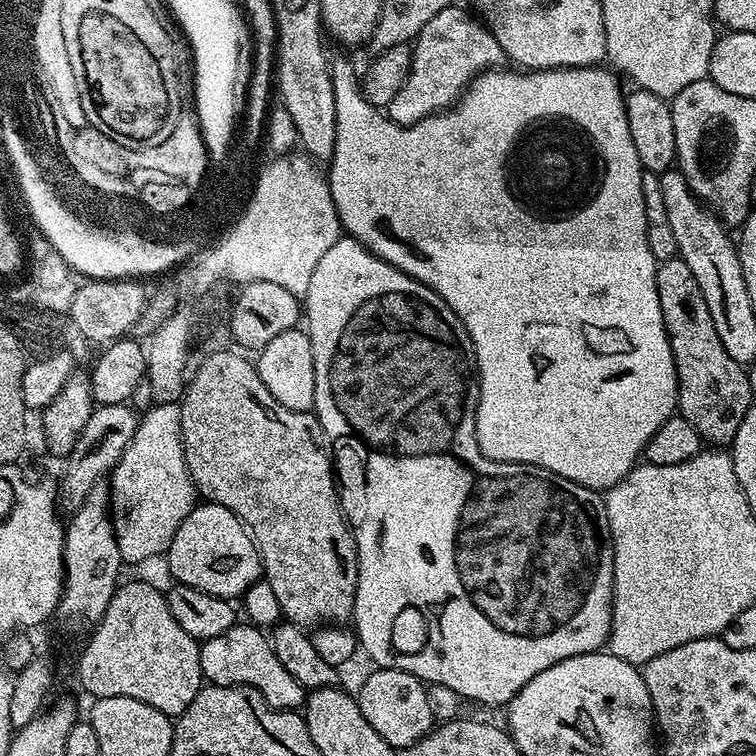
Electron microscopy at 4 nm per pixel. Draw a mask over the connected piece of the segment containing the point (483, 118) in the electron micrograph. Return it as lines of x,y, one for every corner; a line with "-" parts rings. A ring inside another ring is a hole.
333,59
333,60
332,60
332,61
331,61
331,64
330,64
330,67
331,67
331,76
332,76
332,82
333,82
333,92
334,92
334,112
335,112
335,114
336,114
336,138
335,138
335,140
334,140
334,150
333,150
333,154
332,154
332,157
331,157
331,159
330,159
330,163
329,163
329,164
328,164
328,165
327,165
327,167
329,167
329,168
326,168
326,179
327,179
327,182
328,182
328,185
329,185
329,186
330,186
330,194
331,194
331,195
332,195
332,197
333,197
333,198
334,198
334,206
335,206
335,207
336,207
336,209
337,209
337,210
338,210
338,218
339,218
339,219
340,219
340,227
341,227
341,229
343,229
343,231
344,231
344,232
345,232
345,233
347,233
347,235
349,235
349,236
351,236
351,237
352,237
352,239
353,239
353,240
357,240
357,242
359,242
359,244
362,244
362,245
364,245
364,247
365,247
365,248
367,248
367,249
368,249
368,251
369,251
369,252
372,252
372,253
373,253
373,254
375,254
375,255
376,255
376,257
377,257
377,258
378,258
378,259
380,259
380,260
384,260
384,261
386,261
386,262
387,262
387,264
393,264
393,266
395,266
395,268
397,268
397,269
398,269
398,270
402,270
402,271
403,271
403,272
405,272
405,274
407,274
407,275
408,275
408,276
409,276
409,277
410,277
410,278
414,278
414,279
415,279
415,280
421,280
421,282
422,282
422,283
424,283
424,284
425,284
425,285
426,285
426,286
430,286
430,287
431,287
431,288
435,288
435,290
436,290
436,292
437,292
437,294
438,294
438,295
440,295
440,296
442,296
442,297
443,297
443,298
444,298
444,301
445,301
445,302
446,302
446,306
450,306
450,310
454,310
454,314
458,314
458,318
459,318
459,319
460,319
460,321
461,321
461,322
462,322
462,326
466,326
466,327
467,327
467,328
468,328
468,333
469,333
469,334
470,334
470,338
471,338
471,339
472,339
472,343
473,343
473,344
475,344
475,345
476,345
476,365
477,365
477,366
478,366
478,374
479,374
479,375
480,375
480,393
479,393
479,394
478,394
478,406
477,406
477,407
476,407
476,437
477,437
477,438
478,438
478,446
479,446
479,447
480,447
480,448
482,448
482,449
483,449
483,450
484,450
484,455
486,455
486,456
490,456
490,457
493,457
493,458
499,458
499,459
500,459
500,460
501,460
501,461
502,461
502,462
506,462
506,463
507,463
507,464
542,464
542,465
545,465
545,466
546,466
546,467
547,467
547,468
549,468
549,469
550,469
550,470
551,470
551,471
552,471
552,472
563,472
563,473
564,473
564,476
565,476
565,477
566,477
566,478
570,478
570,479
571,479
571,480
579,480
579,482
580,482
580,484
581,484
581,485
582,485
582,486
586,486
586,487
587,487
587,488
595,488
595,489
597,489
597,490
607,490
607,489
609,489
609,488
611,488
611,487
612,487
612,485
613,485
613,483
614,483
614,482
615,482
615,481
617,481
617,480
621,480
621,479
622,479
622,478
626,478
626,474
627,474
627,473
628,473
628,470
629,470
629,467
630,467
630,466
632,466
632,465
635,465
635,464
636,464
636,463
637,463
637,460
638,460
638,457
639,457
639,456
640,456
640,455
641,455
641,453
643,453
643,450
644,450
644,446
645,446
645,444
648,444
648,443
649,443
649,442
650,442
650,438
651,438
651,437
652,437
652,435
653,435
653,434
655,434
655,432
656,432
656,431
657,431
657,430
658,430
658,426
659,426
659,425
660,425
660,423
662,423
662,422
666,422
666,421
667,421
667,420
669,420
669,419
670,419
670,417
671,417
671,416
673,416
673,415
674,415
674,412
673,412
673,409
675,409
675,408
676,408
676,407
677,407
677,403
676,403
676,367
675,367
675,366
674,366
674,354
673,354
673,353
672,353
672,352
669,352
669,351
668,351
668,335
667,335
667,334
666,334
666,333
664,333
664,330
663,330
663,327
662,327
662,321
661,321
661,319
660,319
660,307
659,307
659,306
658,306
658,290
657,290
657,289
656,289
656,288
655,288
655,286
654,286
654,261
653,261
653,259
652,259
652,255
651,255
651,254
650,254
650,246
649,246
649,244
648,244
648,243
646,243
646,241
645,241
645,240
644,240
644,199
643,199
643,198
642,198
642,186
641,186
641,185
640,185
640,183
641,183
641,182
642,182
642,178
643,178
643,177
644,177
644,173
645,173
645,171
644,171
644,169
643,169
643,168
641,168
641,167
639,167
639,166
638,166
638,161
637,161
637,159
636,159
636,151
635,151
635,150
634,150
634,138
630,138
630,137
629,137
629,136
628,136
628,123
627,123
627,122
626,122
626,110
625,110
625,109
624,109
624,106
623,106
623,103
622,103
622,92
621,92
621,96
620,96
620,84
619,84
619,82
620,82
620,83
621,83
621,81
620,81
620,80
619,80
619,79
616,79
616,80
617,80
617,81
616,81
616,80
612,80
612,76
613,76
613,73
612,73
612,72
611,72
611,71
608,71
608,72
609,72
609,73
608,73
608,72
596,72
596,71
600,71
600,70
512,70
512,71
516,71
516,72
504,72
504,71
505,71
505,70
489,70
489,71
486,71
486,72
484,72
484,73
482,73
482,75
480,75
480,76
478,76
478,77
476,77
476,79
475,79
475,80
473,80
473,81
472,81
472,83
471,83
471,84
469,84
469,86
468,86
468,91
467,91
467,93
466,93
466,94
465,94
465,95
463,95
463,96
461,96
461,97
460,97
460,99
459,99
459,101
458,101
458,103
457,103
457,104
456,104
456,105
455,105
455,107
453,107
453,108
452,108
452,109
451,109
451,110
445,110
445,111
442,111
442,112
437,112
437,113
436,113
436,115
435,115
435,117
434,117
434,118
429,118
429,119
426,119
426,120
419,120
419,121
418,121
418,122
417,122
417,123
416,123
416,124
395,124
395,123
394,123
394,122
393,122
393,120
391,120
391,118
390,118
390,117
388,117
388,116
387,116
387,114
385,114
385,113
384,113
384,112
383,112
383,111
381,111
381,109
378,109
378,108
375,108
375,106
374,106
374,105
373,105
373,104
371,104
371,102
370,102
370,101
368,101
368,100
367,100
367,98
366,98
366,97
364,97
364,94
363,94
363,91
362,91
362,88
361,88
361,85
360,85
360,84
359,84
359,83
357,83
357,81
356,81
356,84
355,84
355,82
354,82
354,81
352,81
352,72
351,72
351,70
350,70
350,69
348,69
348,64
347,64
347,62
346,62
346,61
344,61
344,60
335,60
335,59

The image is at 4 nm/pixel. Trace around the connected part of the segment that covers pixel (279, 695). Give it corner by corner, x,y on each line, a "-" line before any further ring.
237,622
230,630
203,641
200,644
200,665
208,684
241,684
243,688
253,688
262,694
262,698
272,708
296,710
305,703
305,688
300,685
298,678
294,678
294,674
290,674
290,670
286,670
286,666
282,666
282,662
278,662
278,654
274,654
271,639
251,623

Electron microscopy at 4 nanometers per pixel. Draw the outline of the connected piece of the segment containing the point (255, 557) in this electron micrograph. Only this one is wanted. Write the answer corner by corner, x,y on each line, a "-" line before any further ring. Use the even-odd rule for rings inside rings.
207,502
197,503
192,513
178,526
178,534
170,542
166,553
168,572
177,584
202,590
211,596
243,597
253,583
262,576
260,555
252,540
252,533
226,506

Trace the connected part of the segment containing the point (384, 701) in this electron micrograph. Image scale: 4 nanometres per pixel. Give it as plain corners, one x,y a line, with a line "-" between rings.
376,668
360,684
360,692
355,693
362,718
374,726
377,734
392,748
397,750
418,742
434,727
432,704
428,701
429,689
423,680
409,672
393,668

